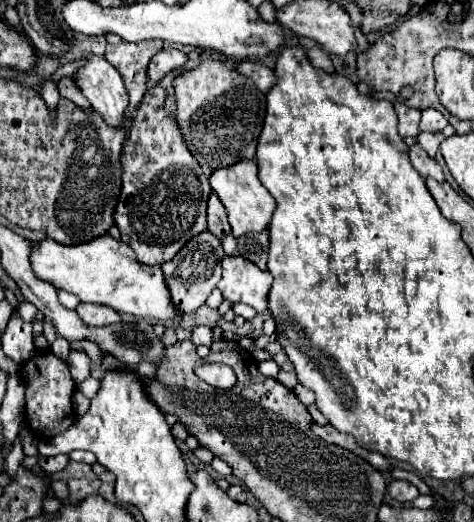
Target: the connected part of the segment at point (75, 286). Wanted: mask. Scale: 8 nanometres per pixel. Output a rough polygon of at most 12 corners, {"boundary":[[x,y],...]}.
{"boundary":[[109,234],[33,242],[39,280],[141,318],[171,320],[161,268]]}

